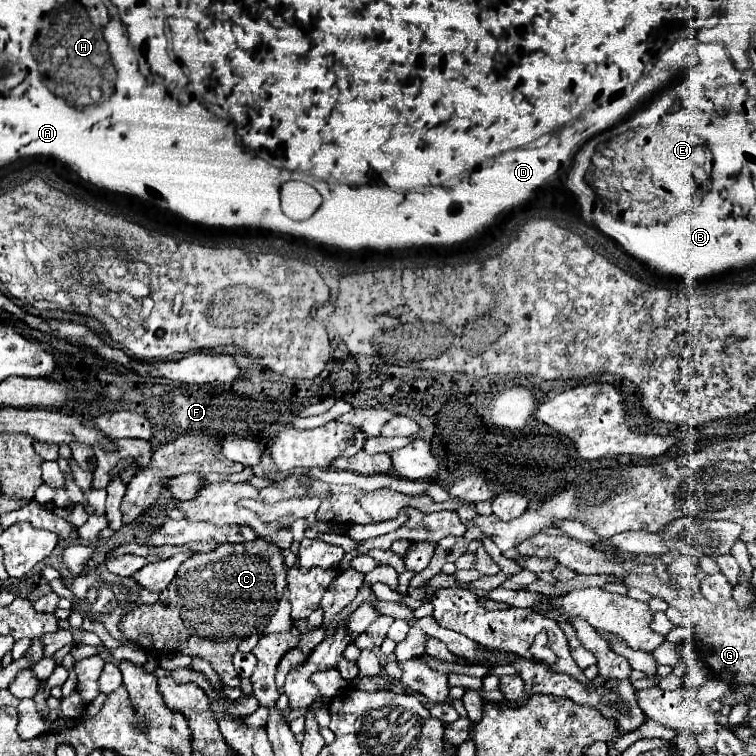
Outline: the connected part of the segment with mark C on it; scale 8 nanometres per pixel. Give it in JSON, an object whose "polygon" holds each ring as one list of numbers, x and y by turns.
{"polygon":[[264,540,244,544,220,544,214,552,194,554,186,562,182,562,170,586,158,596,158,600,154,604,142,604,124,614,120,618,118,628,128,642,140,646,148,656,156,660,162,660,170,654,184,654,184,656,198,654,198,658,206,658,226,686,238,688,240,676,234,670,232,656,244,638,260,634,262,628,266,628,266,624,278,610,284,586,286,586,286,566,282,560,282,550,278,546]]}

